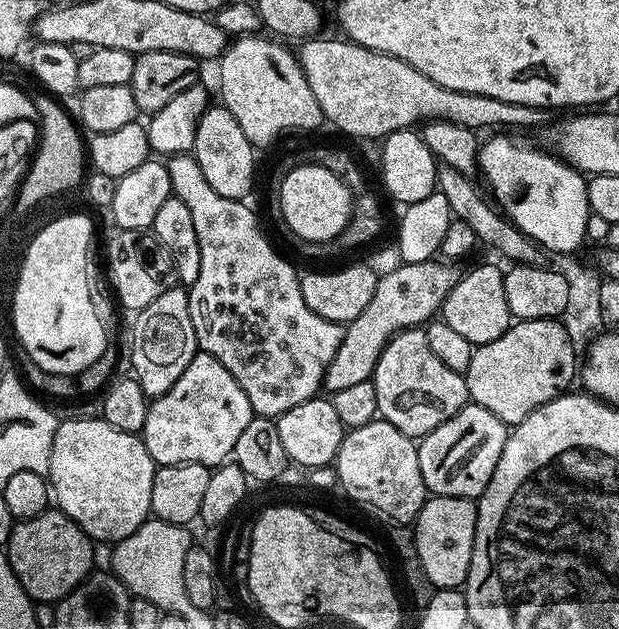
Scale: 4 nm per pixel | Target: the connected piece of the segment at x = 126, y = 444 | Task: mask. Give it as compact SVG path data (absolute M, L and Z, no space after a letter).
M103 418L95 420L61 419L56 426L54 442L50 450L50 470L46 477L51 495L58 503L59 511L66 513L84 531L89 540L125 540L134 530L149 519L150 486L154 486L154 474L158 465L150 458L143 439L131 432L123 432L110 426Z

